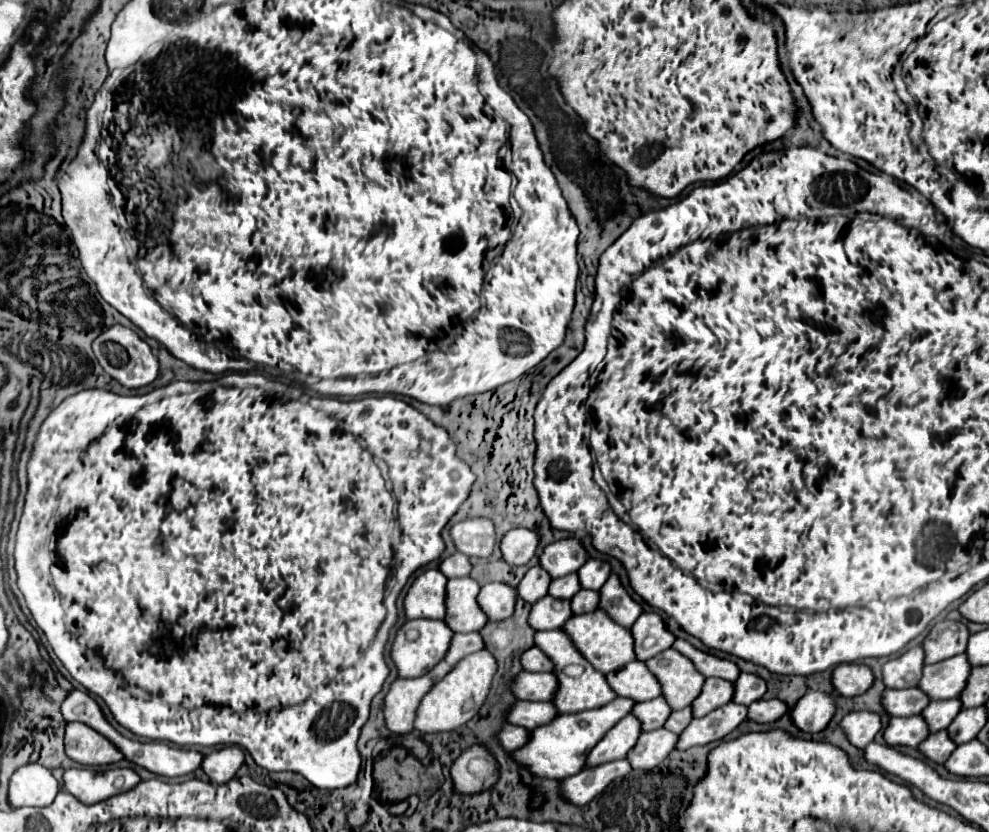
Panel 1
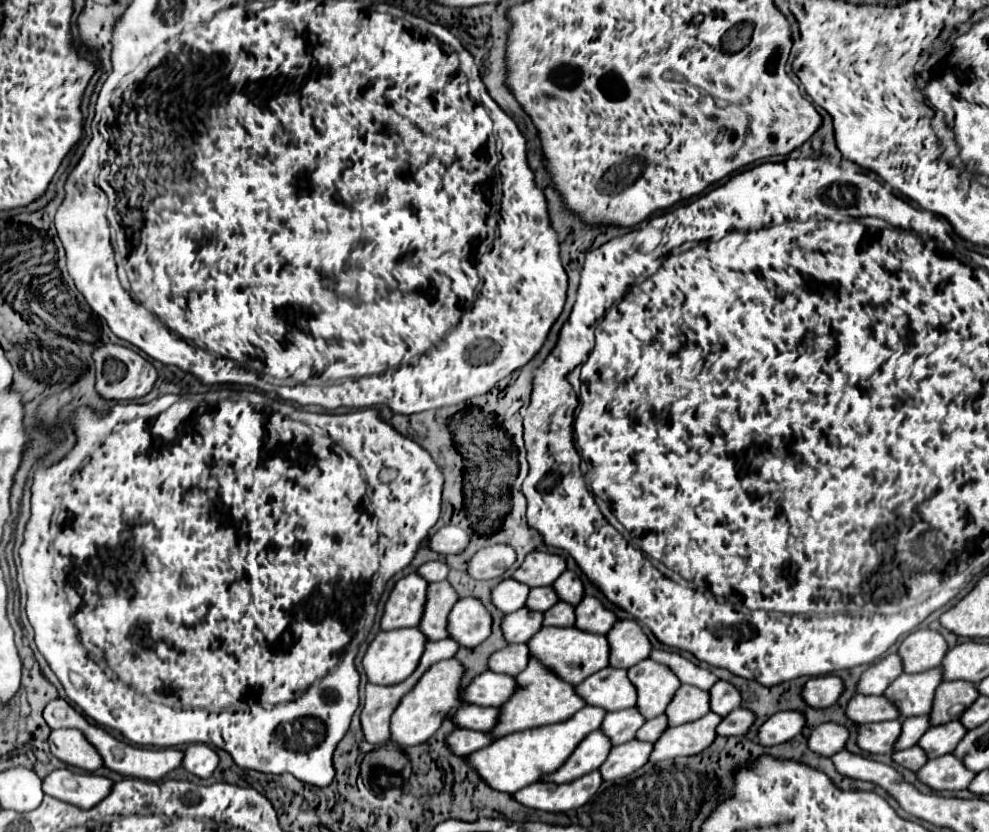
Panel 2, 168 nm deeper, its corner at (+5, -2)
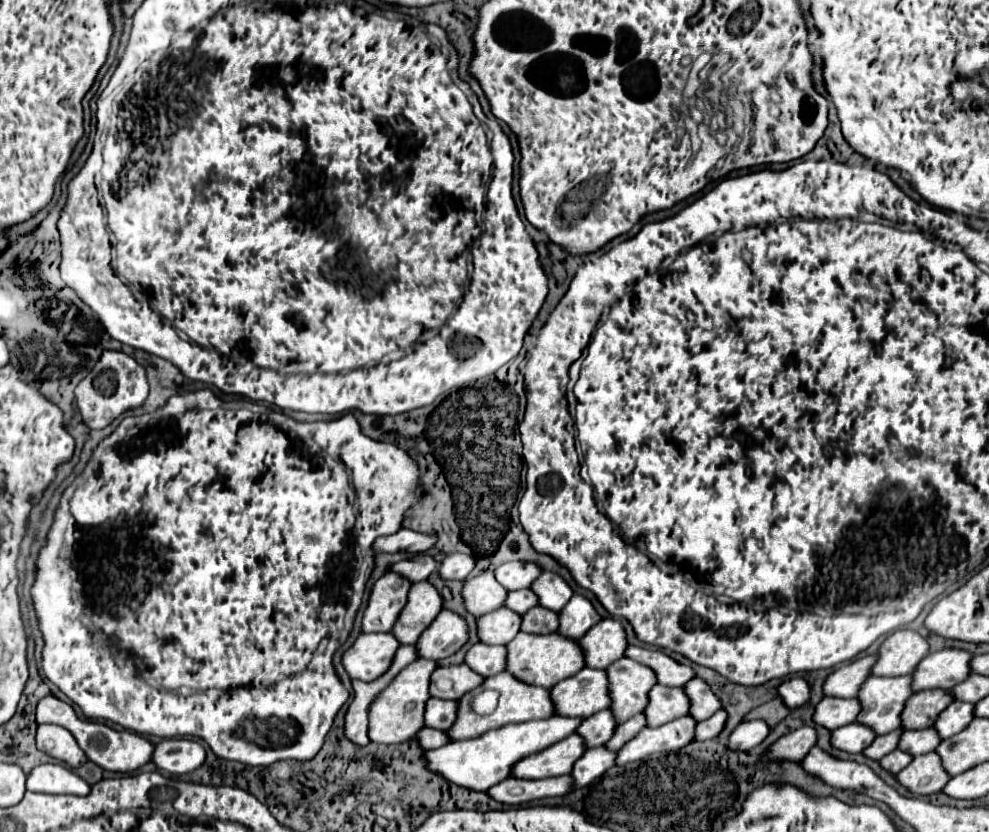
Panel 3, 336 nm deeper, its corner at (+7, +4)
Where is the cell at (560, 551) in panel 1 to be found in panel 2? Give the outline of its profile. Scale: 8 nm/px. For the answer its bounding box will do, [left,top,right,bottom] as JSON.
[513,552,567,586]

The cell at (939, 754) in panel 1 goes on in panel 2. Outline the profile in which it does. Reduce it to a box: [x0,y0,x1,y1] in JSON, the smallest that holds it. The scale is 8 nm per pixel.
[893,746,927,770]

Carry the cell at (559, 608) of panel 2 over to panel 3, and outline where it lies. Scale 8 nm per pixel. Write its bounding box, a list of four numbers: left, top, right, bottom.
[521,606,559,634]

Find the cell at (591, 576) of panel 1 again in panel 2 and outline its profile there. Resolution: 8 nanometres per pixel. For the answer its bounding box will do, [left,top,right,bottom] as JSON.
[553,570,585,606]

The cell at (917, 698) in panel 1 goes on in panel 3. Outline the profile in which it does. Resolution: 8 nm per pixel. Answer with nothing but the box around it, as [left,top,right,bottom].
[813,698,861,730]

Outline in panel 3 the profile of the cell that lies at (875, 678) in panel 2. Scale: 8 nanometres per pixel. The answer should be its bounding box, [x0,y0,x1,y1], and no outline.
[823,656,875,698]

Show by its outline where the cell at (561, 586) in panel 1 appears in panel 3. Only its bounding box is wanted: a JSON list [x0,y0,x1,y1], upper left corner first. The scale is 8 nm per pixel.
[503,588,537,614]

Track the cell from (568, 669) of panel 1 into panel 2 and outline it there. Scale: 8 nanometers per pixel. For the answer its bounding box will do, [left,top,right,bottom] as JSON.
[491,660,585,738]

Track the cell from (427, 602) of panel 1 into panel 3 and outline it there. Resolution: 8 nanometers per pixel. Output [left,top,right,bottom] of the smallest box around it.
[361,572,411,632]

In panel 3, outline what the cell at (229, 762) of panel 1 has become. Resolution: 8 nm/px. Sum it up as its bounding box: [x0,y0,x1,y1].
[151,738,205,778]

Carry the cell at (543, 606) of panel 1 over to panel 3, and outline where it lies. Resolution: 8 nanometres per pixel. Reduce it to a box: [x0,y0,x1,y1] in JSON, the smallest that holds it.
[477,608,521,646]

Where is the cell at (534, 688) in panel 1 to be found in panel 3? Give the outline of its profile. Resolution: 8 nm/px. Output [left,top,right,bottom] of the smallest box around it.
[431,664,483,700]

